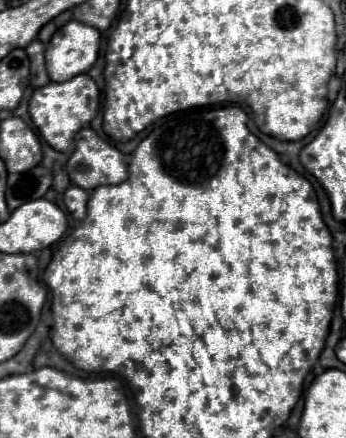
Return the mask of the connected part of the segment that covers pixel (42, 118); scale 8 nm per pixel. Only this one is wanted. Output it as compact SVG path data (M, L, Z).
M79 74L67 82L49 82L33 92L29 100L29 114L37 132L51 148L59 152L73 152L75 134L89 124L99 108L99 88L87 74Z

